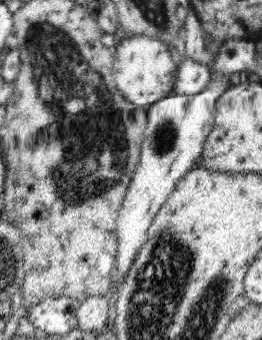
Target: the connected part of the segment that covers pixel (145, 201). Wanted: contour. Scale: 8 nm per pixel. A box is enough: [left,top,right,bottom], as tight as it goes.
[112,67,239,288]

